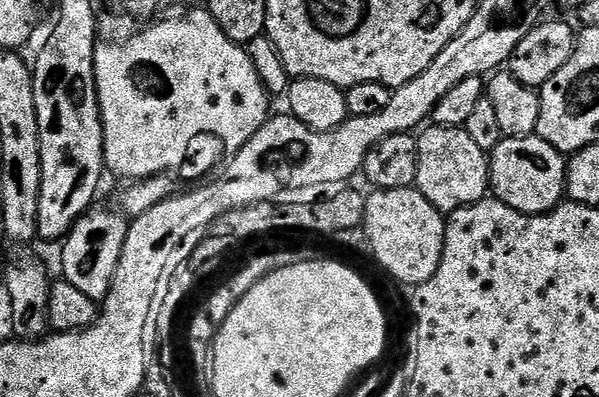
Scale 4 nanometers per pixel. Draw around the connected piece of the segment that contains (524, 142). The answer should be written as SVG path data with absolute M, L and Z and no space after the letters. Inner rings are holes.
M509 136L490 153L488 162L490 192L495 199L502 201L519 212L537 216L540 212L551 212L566 196L566 160L550 142L541 136Z

